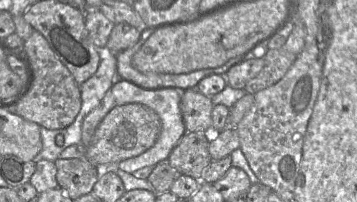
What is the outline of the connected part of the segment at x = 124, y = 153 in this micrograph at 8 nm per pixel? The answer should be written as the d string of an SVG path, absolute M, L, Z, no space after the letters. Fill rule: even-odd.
M140 103L116 105L100 122L88 147L85 158L102 171L118 171L117 163L141 155L158 140L162 131L161 118L153 109Z

